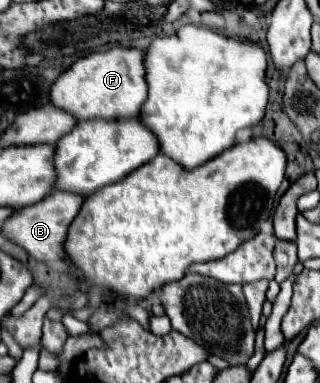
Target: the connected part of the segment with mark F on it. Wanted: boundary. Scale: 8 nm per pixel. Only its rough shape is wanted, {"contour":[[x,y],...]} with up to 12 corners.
{"contour":[[145,49],[77,59],[51,103],[79,121],[139,115]]}

